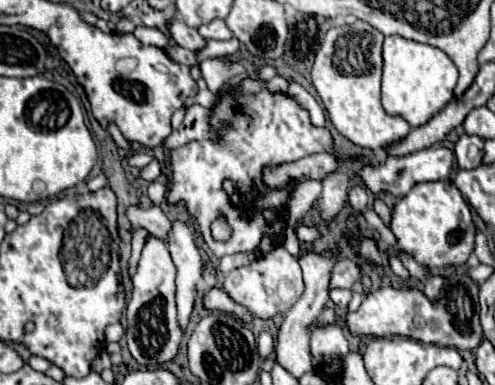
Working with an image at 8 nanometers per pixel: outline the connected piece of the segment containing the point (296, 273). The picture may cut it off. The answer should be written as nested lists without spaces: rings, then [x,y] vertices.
[[[277,247],[269,255],[255,259],[253,263],[245,267],[237,267],[235,271],[225,275],[223,281],[225,293],[239,305],[243,305],[251,315],[259,319],[273,319],[279,313],[287,313],[291,305],[303,295],[305,283],[303,283],[303,271],[299,267],[299,261],[285,249]]]

